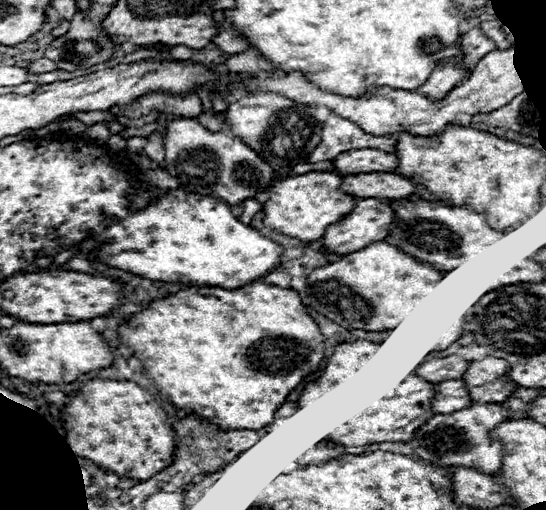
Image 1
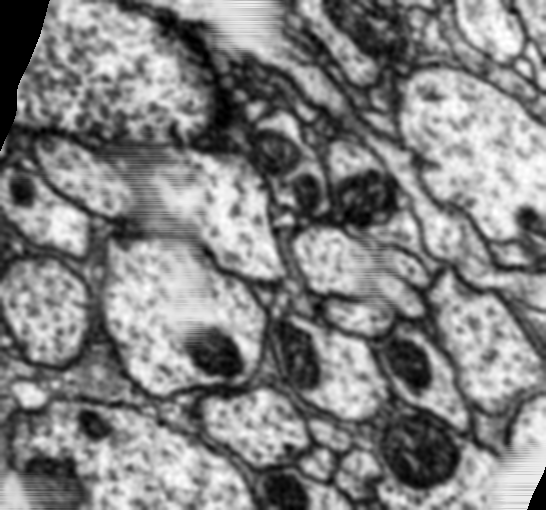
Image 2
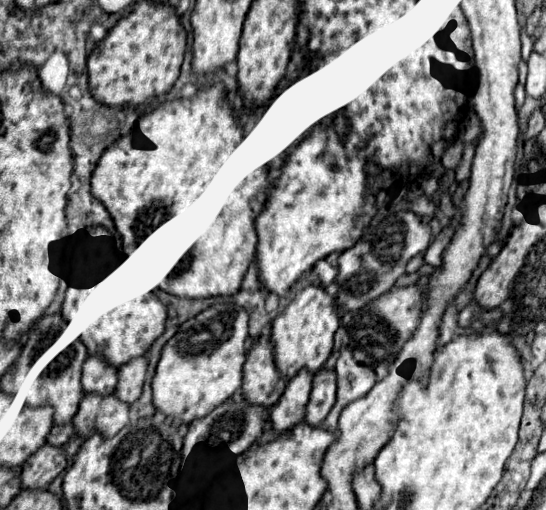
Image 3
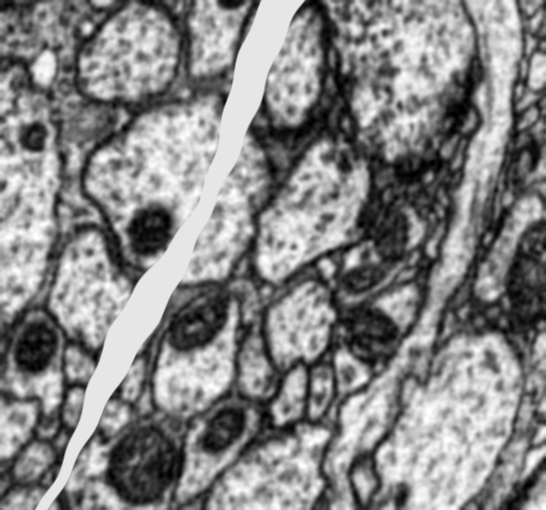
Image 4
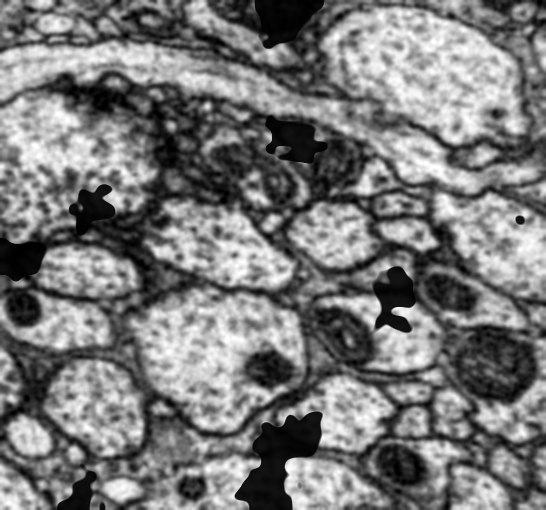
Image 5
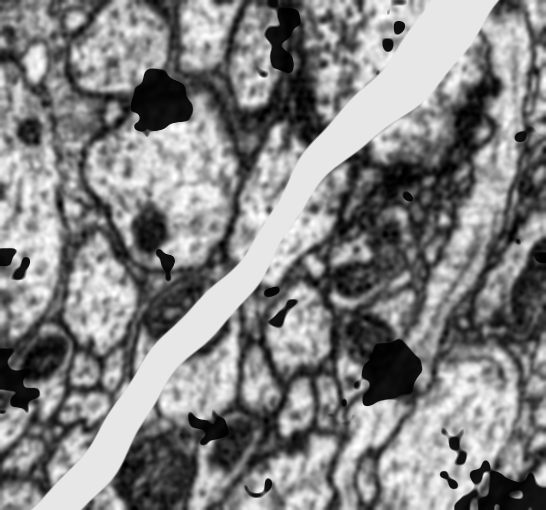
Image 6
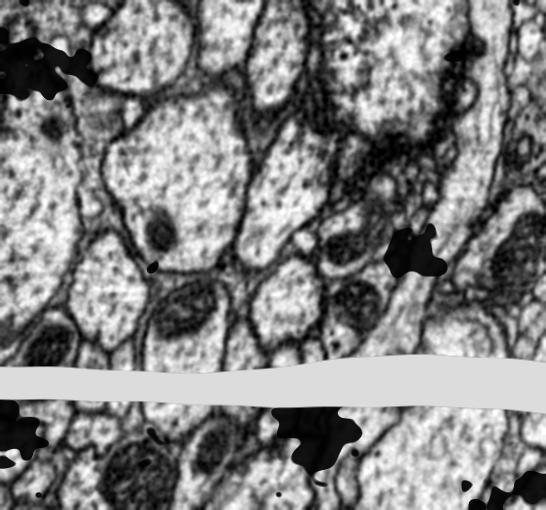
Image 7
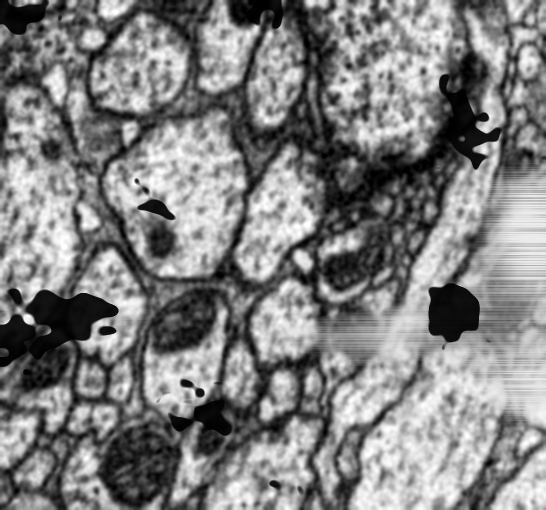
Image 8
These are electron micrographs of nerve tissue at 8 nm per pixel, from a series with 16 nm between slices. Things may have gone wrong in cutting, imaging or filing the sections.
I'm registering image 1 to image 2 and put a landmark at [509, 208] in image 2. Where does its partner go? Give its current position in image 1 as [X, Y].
[410, 51]

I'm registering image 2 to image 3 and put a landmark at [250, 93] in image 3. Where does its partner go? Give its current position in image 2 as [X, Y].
[129, 213]

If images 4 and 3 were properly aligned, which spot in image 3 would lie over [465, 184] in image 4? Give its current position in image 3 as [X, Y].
[473, 196]

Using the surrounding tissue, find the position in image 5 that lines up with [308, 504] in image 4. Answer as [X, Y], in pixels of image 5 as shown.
[511, 204]

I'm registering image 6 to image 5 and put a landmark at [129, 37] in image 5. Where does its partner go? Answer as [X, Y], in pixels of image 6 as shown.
[525, 151]

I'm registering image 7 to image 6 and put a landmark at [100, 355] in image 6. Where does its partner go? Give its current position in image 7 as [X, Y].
[108, 347]

